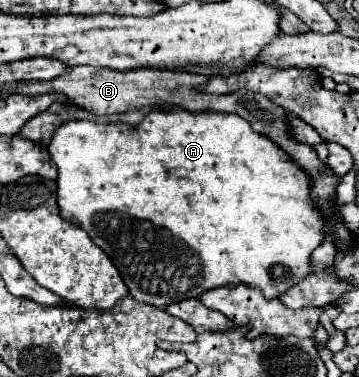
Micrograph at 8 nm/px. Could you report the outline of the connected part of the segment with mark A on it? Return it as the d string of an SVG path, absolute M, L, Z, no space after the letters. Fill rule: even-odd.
M159 106L157 110L149 112L137 126L129 126L123 122L89 122L89 120L67 120L61 126L55 128L53 138L47 146L51 154L51 162L57 166L57 204L61 210L61 216L83 228L91 240L107 252L115 268L119 270L123 282L129 288L129 294L145 304L165 308L173 302L181 302L187 298L197 298L201 292L221 286L237 286L239 282L245 282L249 286L259 286L267 298L279 296L283 290L289 290L299 280L303 280L309 272L309 258L311 252L323 242L323 222L311 210L311 198L309 198L309 182L303 170L283 154L269 138L263 138L261 134L255 134L247 120L239 118L237 114L221 114L221 112L189 112L185 108L173 108L173 106Z

